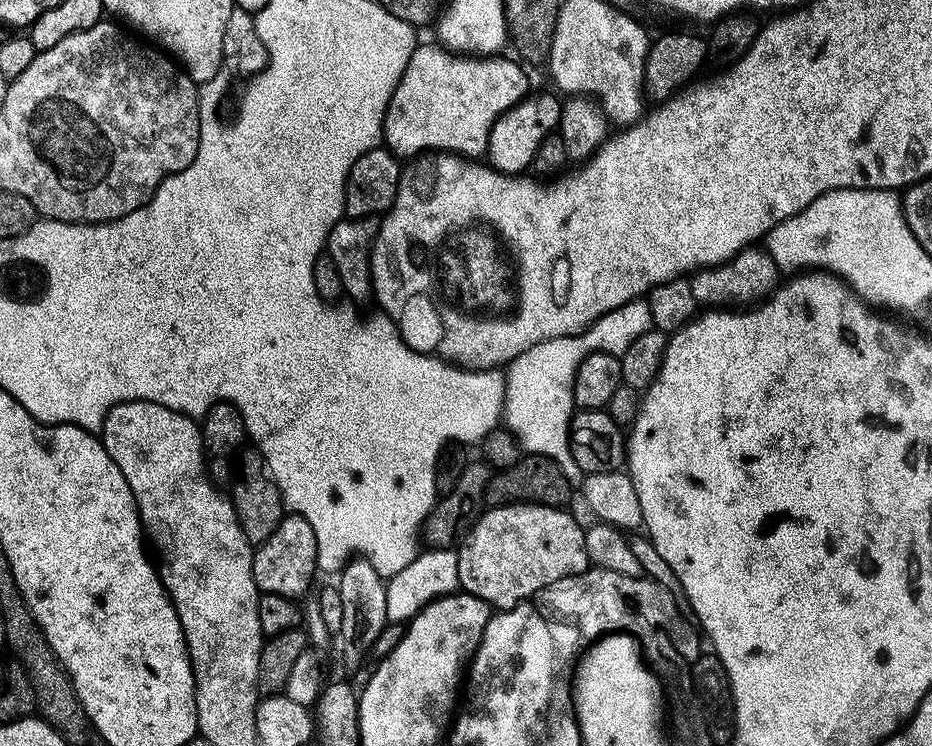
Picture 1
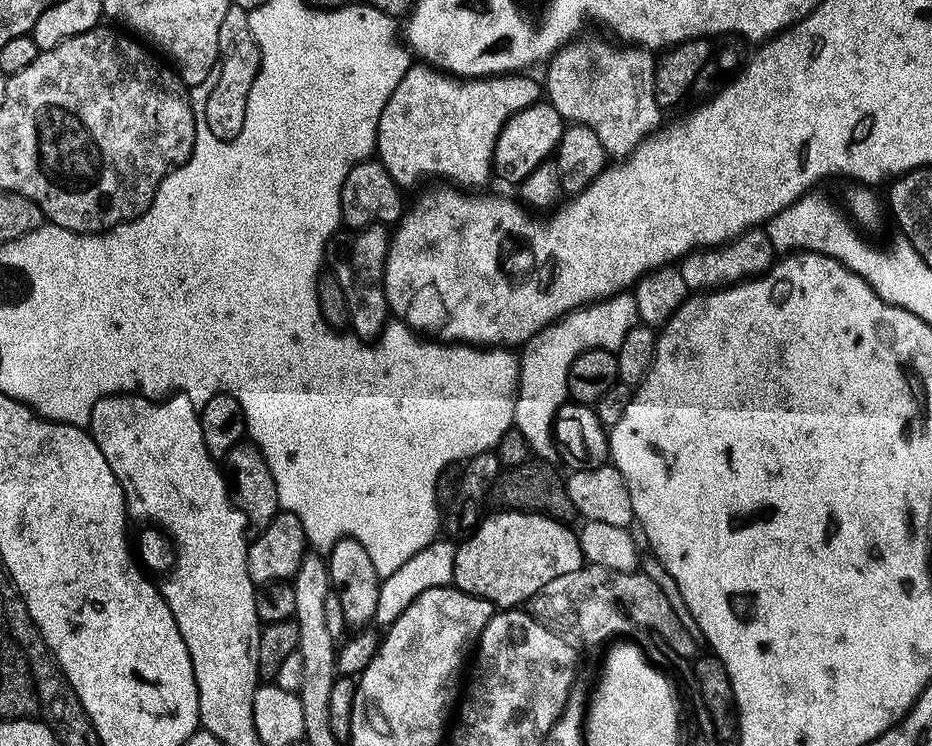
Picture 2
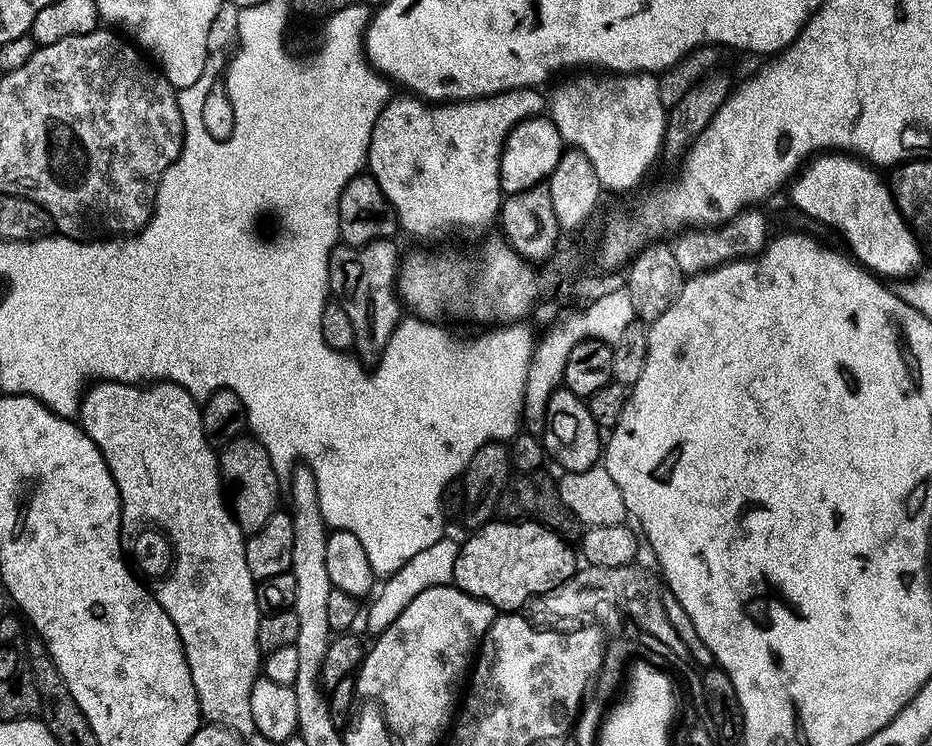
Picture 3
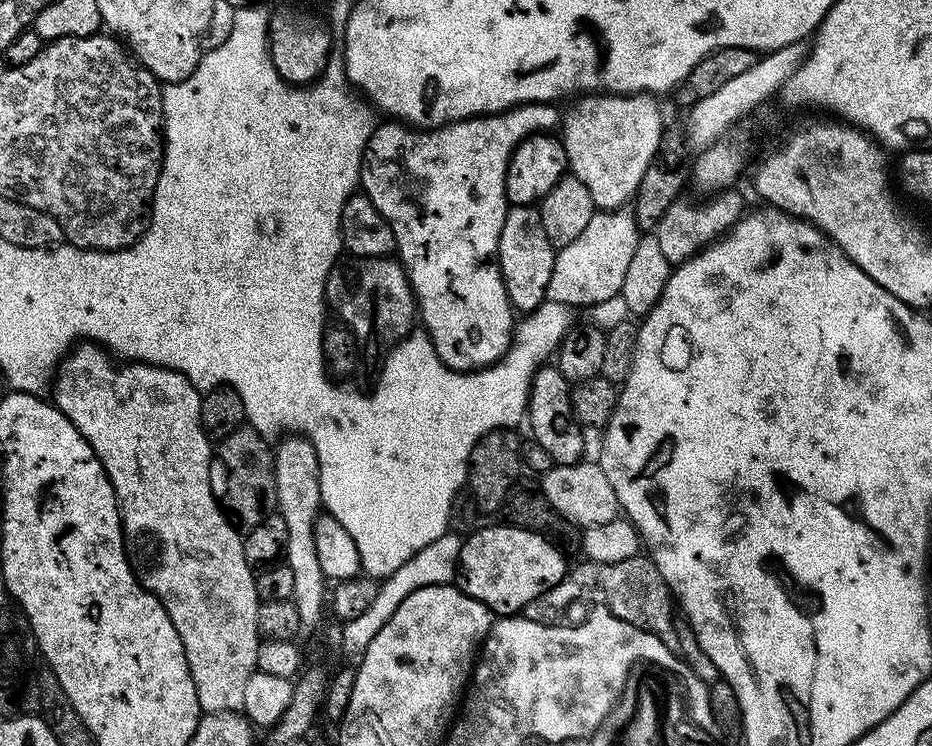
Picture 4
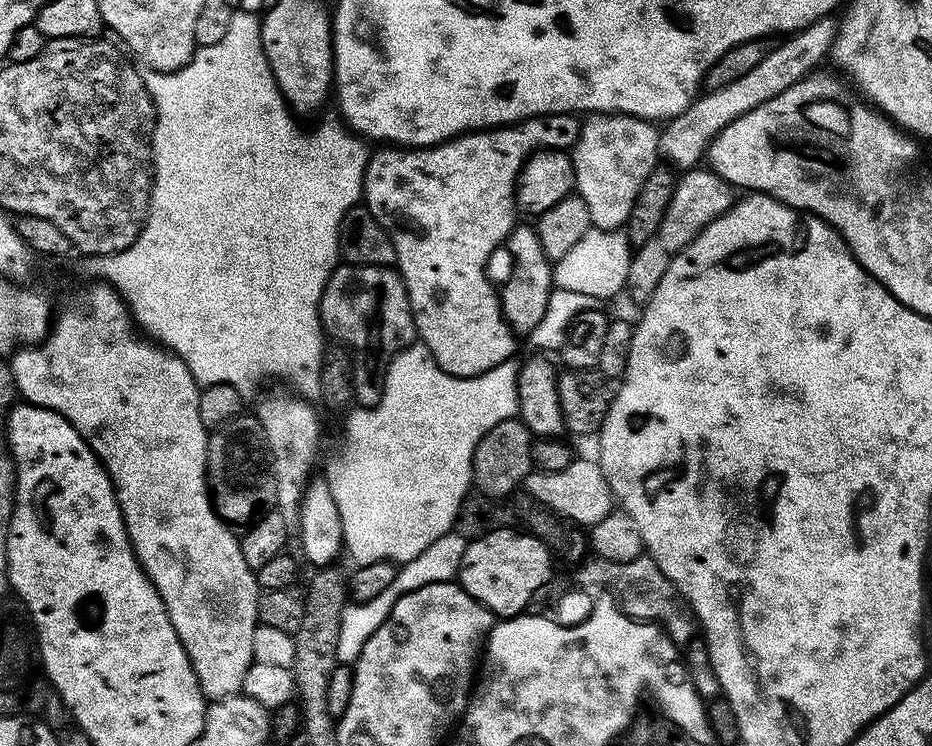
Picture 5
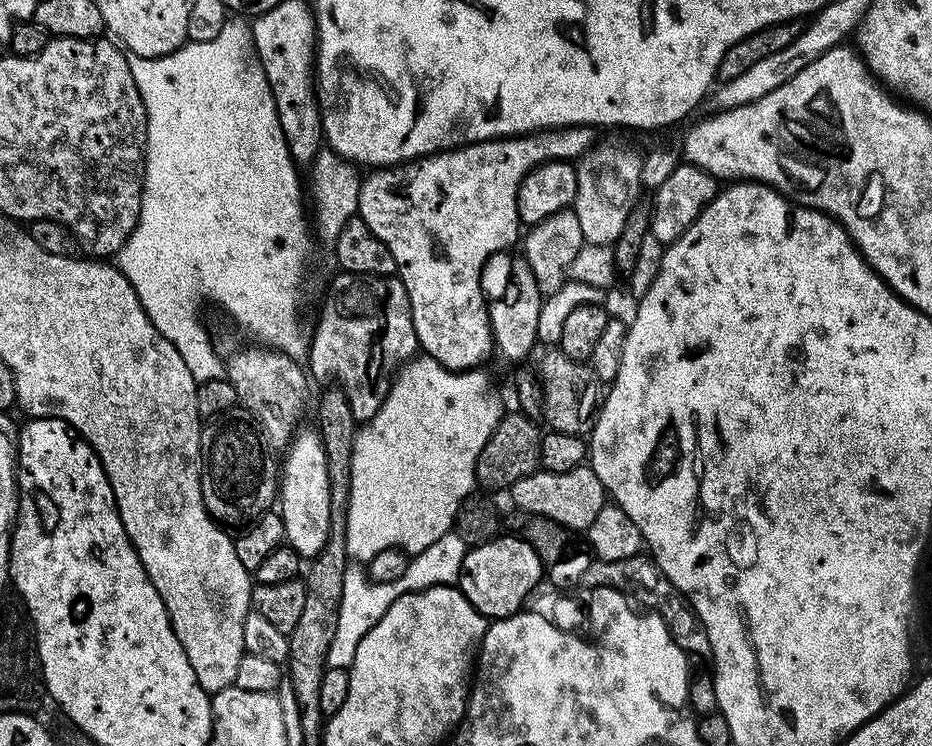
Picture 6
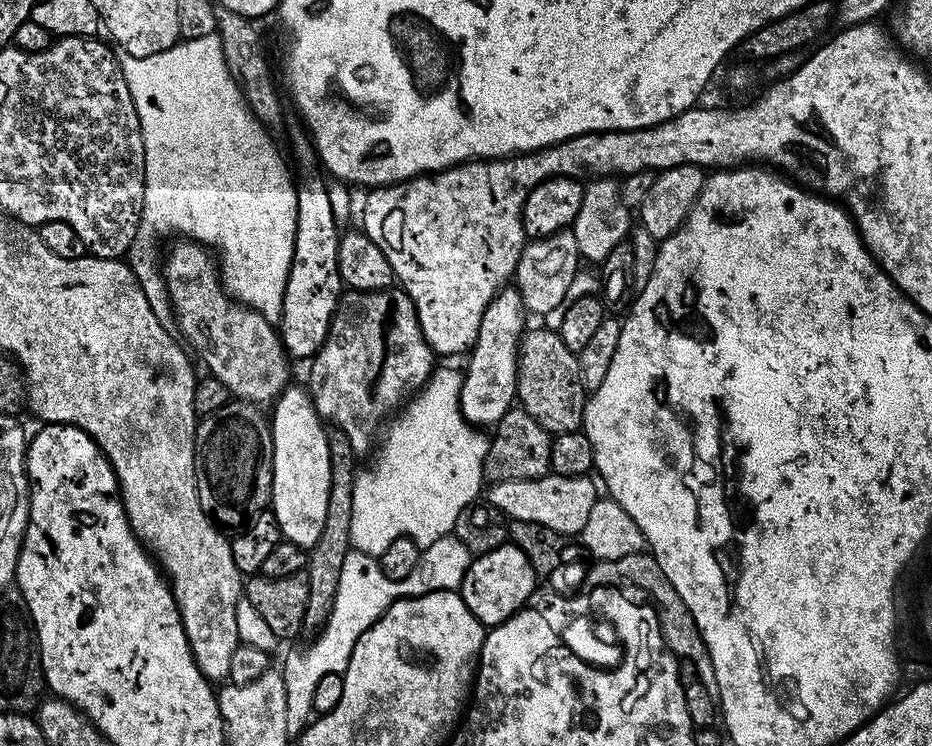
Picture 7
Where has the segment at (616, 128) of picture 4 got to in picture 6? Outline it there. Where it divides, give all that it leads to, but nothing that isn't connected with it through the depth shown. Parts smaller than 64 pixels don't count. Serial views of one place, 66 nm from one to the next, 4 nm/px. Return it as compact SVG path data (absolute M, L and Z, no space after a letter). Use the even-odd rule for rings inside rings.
M604 144L598 148L589 151L576 164L578 194L574 210L578 214L578 222L582 225L585 245L612 246L622 233L626 218L641 199L642 156L641 153L631 152L628 148L615 148L612 144Z

